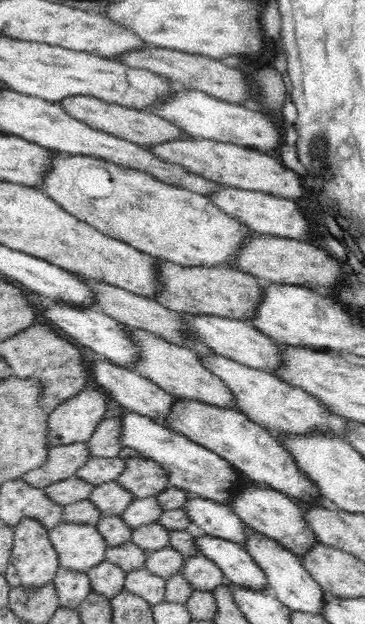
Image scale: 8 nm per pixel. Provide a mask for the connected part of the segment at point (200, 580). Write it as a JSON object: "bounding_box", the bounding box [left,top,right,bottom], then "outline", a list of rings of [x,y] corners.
{"bounding_box":[179,554,228,591],"outline":[[[202,554],[186,558],[179,572],[186,577],[192,587],[201,591],[212,591],[228,582],[224,571]]]}

